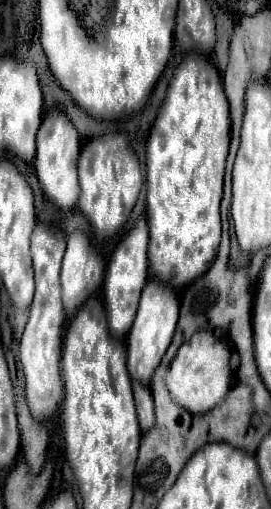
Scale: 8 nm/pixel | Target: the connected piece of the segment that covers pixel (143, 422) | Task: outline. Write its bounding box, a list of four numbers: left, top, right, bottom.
[133,381,155,431]

